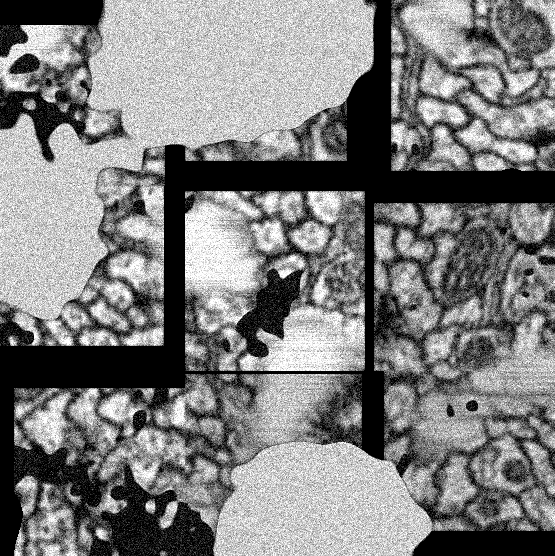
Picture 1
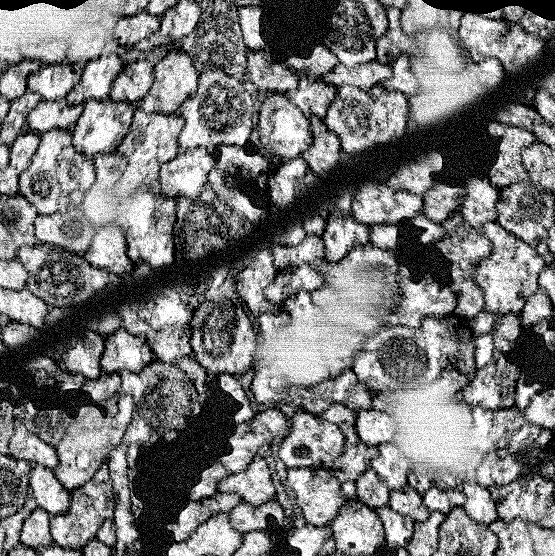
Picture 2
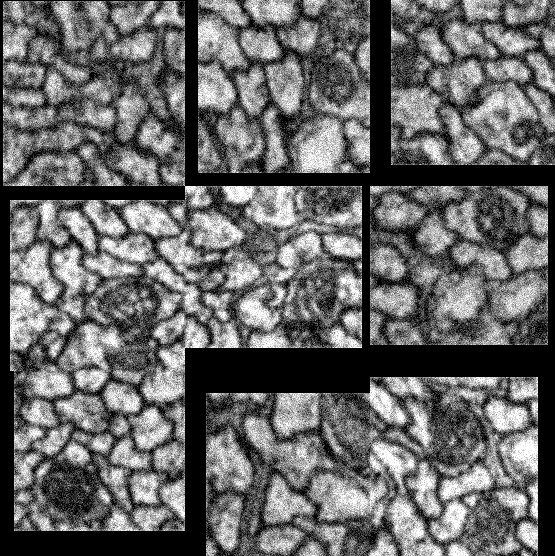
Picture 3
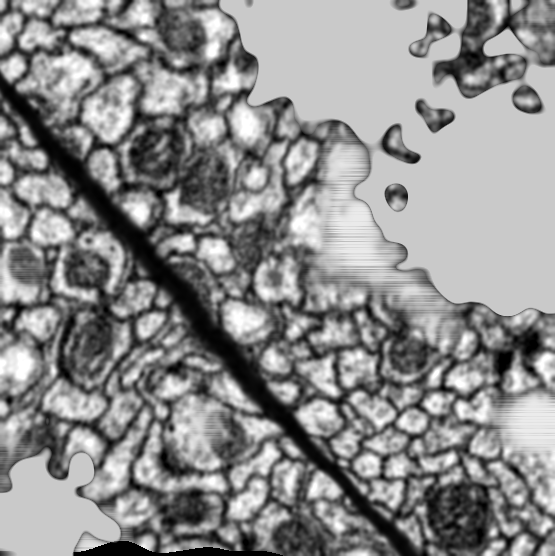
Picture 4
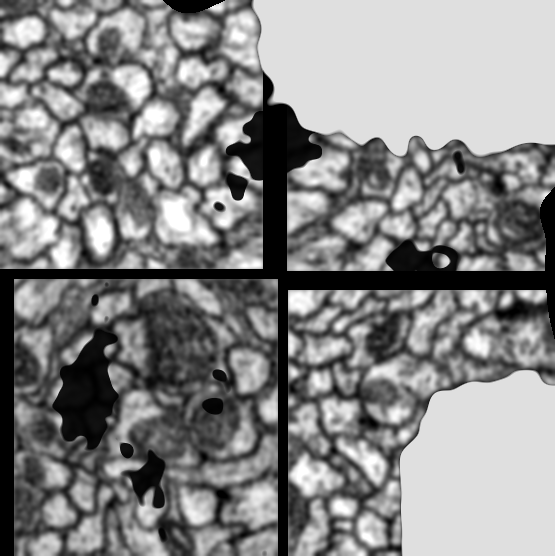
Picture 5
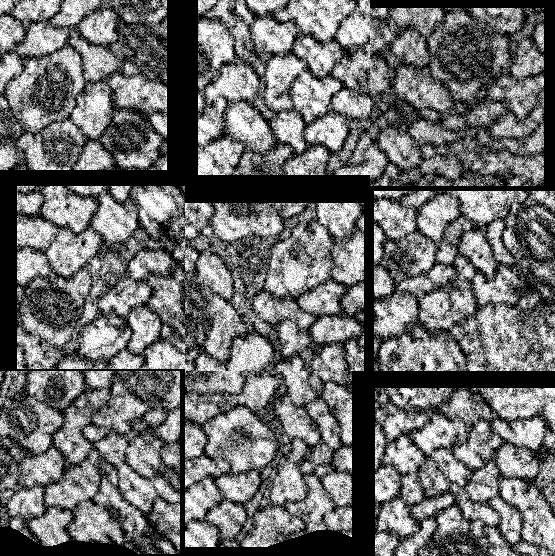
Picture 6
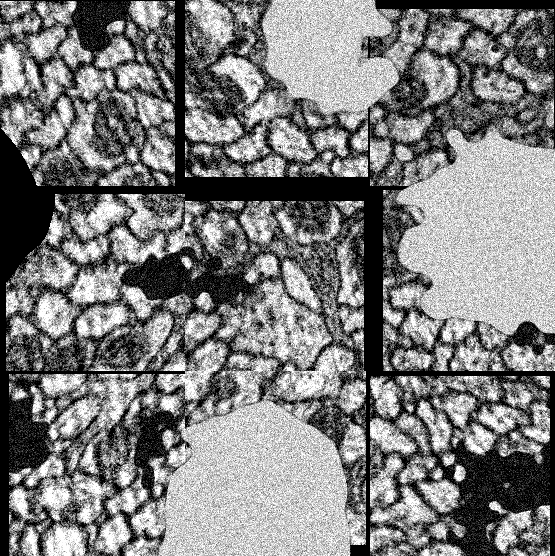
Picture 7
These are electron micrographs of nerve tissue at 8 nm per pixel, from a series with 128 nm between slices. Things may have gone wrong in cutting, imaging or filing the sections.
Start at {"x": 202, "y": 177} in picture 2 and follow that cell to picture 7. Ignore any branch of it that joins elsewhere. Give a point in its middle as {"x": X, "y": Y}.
{"x": 255, "y": 147}

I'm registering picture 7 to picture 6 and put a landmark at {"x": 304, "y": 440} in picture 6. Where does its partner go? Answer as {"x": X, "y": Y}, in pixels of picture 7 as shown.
{"x": 394, "y": 450}

